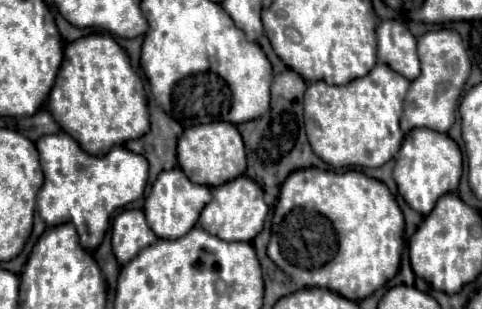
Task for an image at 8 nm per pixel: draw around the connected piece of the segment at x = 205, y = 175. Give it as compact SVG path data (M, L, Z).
M214 121L210 125L188 127L178 139L178 163L180 169L190 177L190 181L218 187L234 177L244 175L246 171L246 149L242 137L234 125L228 121Z

